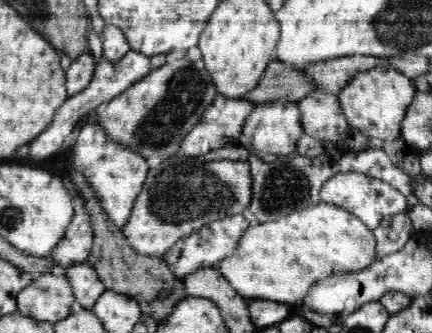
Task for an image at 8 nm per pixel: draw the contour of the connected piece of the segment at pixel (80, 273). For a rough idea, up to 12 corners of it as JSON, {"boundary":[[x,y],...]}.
{"boundary":[[85,262],[63,271],[77,307],[92,310],[106,291]]}

